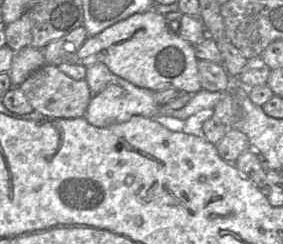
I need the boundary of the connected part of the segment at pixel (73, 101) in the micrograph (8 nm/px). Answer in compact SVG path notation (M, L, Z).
M44 64L39 69L32 72L19 88L26 95L33 109L46 118L78 118L86 113L90 101L90 88L85 79L75 80L57 65Z

